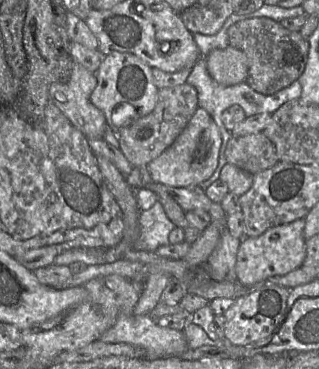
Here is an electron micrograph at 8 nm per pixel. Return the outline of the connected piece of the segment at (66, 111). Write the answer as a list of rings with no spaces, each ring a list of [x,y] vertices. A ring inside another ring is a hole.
[[[74,63],[69,79],[53,83],[49,88],[50,102],[88,139],[103,138],[107,128],[103,112],[90,101],[96,84],[95,73]]]

